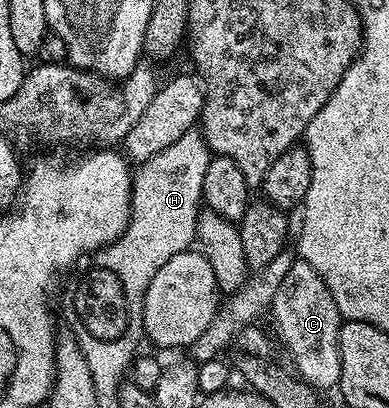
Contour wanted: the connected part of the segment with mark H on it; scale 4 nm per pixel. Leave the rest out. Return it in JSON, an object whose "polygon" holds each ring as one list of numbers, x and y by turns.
{"polygon":[[191,130,153,159,142,162,134,172,130,222,122,236,95,257,100,268,113,271,121,281,130,322,140,320,145,291,157,271,173,255,188,250,194,244,196,219,203,205,205,172,212,156,202,134]]}

